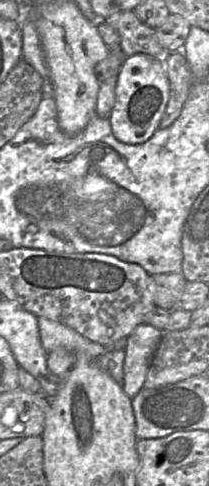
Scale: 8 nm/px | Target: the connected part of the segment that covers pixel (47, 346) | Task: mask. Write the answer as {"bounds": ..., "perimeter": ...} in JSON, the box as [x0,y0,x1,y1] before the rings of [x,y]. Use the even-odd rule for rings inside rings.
{"bounds":[37,317,127,358],"perimeter":[[[37,317],[37,320],[41,344],[47,354],[53,350],[63,348],[73,353],[85,354],[91,358],[97,358],[109,351],[125,349],[127,338],[109,345],[101,345],[85,338],[60,322],[45,317]]]}

